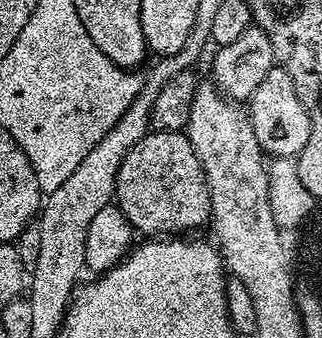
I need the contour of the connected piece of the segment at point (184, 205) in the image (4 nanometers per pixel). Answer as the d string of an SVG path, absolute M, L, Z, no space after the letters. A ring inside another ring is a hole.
M152 131L144 135L138 145L126 153L116 174L115 206L128 218L128 224L144 237L176 237L181 233L192 233L195 227L209 222L212 202L208 192L208 178L194 153L187 134L178 131Z

